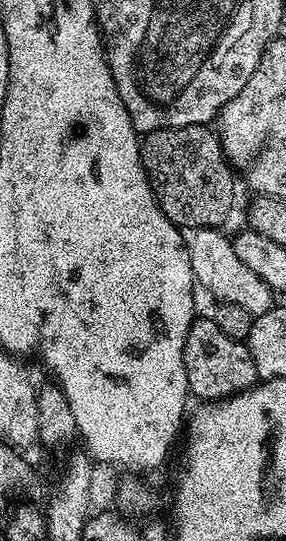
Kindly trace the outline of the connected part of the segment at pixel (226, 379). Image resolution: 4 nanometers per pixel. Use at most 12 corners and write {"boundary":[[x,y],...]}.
{"boundary":[[212,316],[183,348],[190,395],[229,398],[259,382],[248,345]]}

